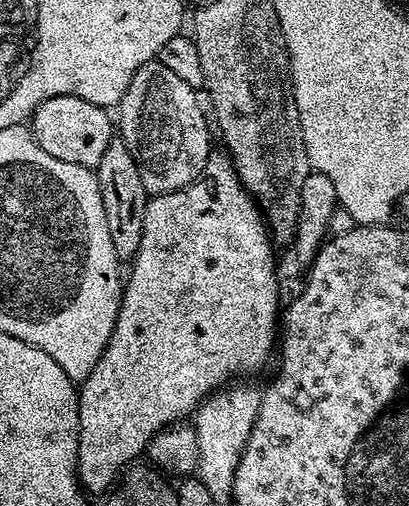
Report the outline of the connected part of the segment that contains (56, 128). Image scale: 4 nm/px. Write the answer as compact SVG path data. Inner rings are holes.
M54 96L32 114L30 129L38 148L54 156L54 160L94 168L114 140L114 118L108 114L111 113L105 107L90 104L78 96Z

